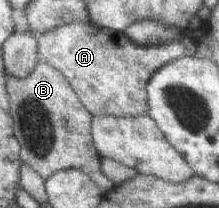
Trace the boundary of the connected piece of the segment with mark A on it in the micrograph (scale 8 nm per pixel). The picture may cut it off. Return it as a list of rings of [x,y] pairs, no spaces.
[[[72,20],[67,24],[56,26],[47,32],[39,33],[30,31],[36,38],[39,61],[50,64],[64,79],[70,88],[79,97],[81,104],[91,114],[91,134],[93,144],[101,158],[105,157],[144,175],[153,175],[160,179],[171,181],[173,184],[181,184],[194,175],[192,167],[169,144],[165,135],[157,128],[157,124],[147,115],[146,87],[151,75],[157,70],[171,63],[175,58],[193,57],[196,55],[196,39],[191,35],[183,36],[175,42],[164,45],[138,45],[124,33],[104,26],[97,26],[91,20]]]

